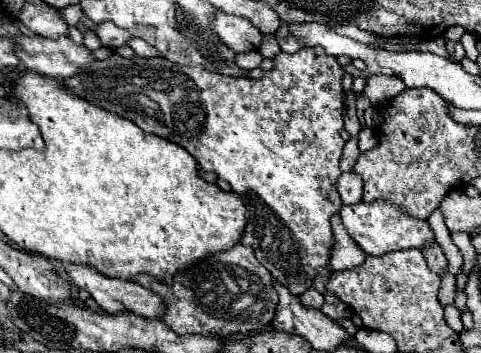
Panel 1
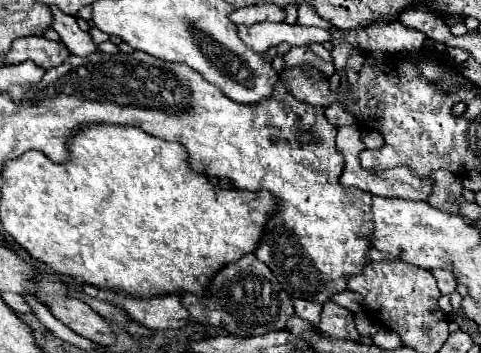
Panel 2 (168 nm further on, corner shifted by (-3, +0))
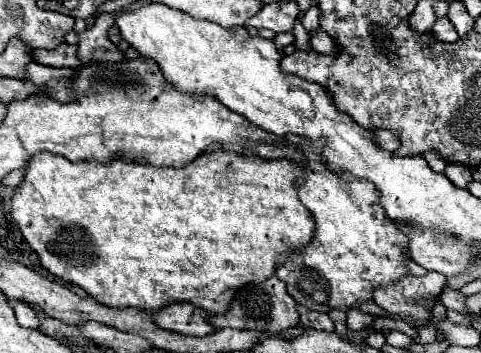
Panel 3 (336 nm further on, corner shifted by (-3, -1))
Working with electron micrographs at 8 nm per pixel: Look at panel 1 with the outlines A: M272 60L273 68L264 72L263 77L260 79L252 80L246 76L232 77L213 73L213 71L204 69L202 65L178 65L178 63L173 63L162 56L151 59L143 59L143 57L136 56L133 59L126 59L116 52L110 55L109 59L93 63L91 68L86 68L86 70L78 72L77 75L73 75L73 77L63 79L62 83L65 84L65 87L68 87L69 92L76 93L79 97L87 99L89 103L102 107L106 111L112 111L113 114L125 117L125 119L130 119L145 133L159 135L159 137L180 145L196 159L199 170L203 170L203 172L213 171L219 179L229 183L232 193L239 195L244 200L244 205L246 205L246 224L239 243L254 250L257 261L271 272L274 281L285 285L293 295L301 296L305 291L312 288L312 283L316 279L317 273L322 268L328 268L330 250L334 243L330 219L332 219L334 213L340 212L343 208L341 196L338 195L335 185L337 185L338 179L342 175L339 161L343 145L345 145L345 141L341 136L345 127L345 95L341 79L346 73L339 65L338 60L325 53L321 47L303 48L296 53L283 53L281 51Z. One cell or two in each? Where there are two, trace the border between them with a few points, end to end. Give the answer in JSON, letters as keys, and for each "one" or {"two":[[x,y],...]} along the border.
{"A":"one"}

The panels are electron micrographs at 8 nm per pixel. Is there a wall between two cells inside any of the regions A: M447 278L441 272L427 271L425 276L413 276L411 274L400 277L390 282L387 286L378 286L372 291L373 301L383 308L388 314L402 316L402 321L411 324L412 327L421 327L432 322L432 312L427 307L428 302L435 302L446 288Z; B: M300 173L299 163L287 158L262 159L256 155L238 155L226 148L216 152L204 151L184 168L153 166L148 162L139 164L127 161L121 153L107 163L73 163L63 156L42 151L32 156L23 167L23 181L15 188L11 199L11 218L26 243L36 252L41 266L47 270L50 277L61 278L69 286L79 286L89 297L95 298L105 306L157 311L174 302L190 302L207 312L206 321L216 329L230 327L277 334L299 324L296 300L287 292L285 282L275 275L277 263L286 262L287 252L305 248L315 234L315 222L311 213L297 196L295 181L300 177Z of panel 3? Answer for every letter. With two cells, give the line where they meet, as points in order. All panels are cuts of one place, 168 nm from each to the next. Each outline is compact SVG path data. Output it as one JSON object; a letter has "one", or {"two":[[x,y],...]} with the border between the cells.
{"A":"one","B":{"two":[[274,274],[262,281],[252,281],[243,285],[230,300],[226,311],[207,313]]}}

